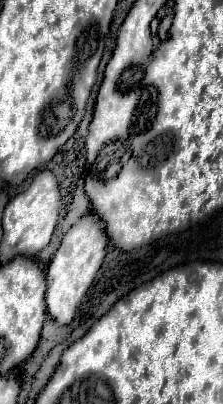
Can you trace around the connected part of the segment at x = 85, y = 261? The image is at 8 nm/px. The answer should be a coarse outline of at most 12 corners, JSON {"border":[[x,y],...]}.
{"border":[[95,214],[65,234],[47,268],[47,314],[73,322],[109,238]]}

